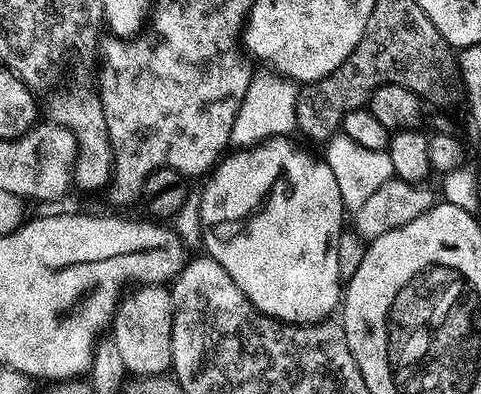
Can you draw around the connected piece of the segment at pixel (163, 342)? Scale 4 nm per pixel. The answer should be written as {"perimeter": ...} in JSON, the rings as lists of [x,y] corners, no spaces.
{"perimeter":[[[164,285],[133,288],[116,306],[116,315],[110,326],[110,340],[118,347],[118,355],[122,355],[122,363],[129,374],[137,378],[167,374],[172,367],[171,292]]]}

